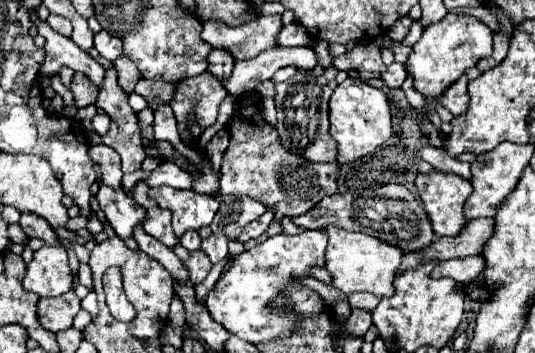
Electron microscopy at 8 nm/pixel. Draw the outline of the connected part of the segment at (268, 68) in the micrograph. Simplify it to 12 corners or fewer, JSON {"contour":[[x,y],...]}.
{"contour":[[272,48],[234,64],[222,80],[232,96],[254,90],[278,68],[312,70],[312,48]]}

